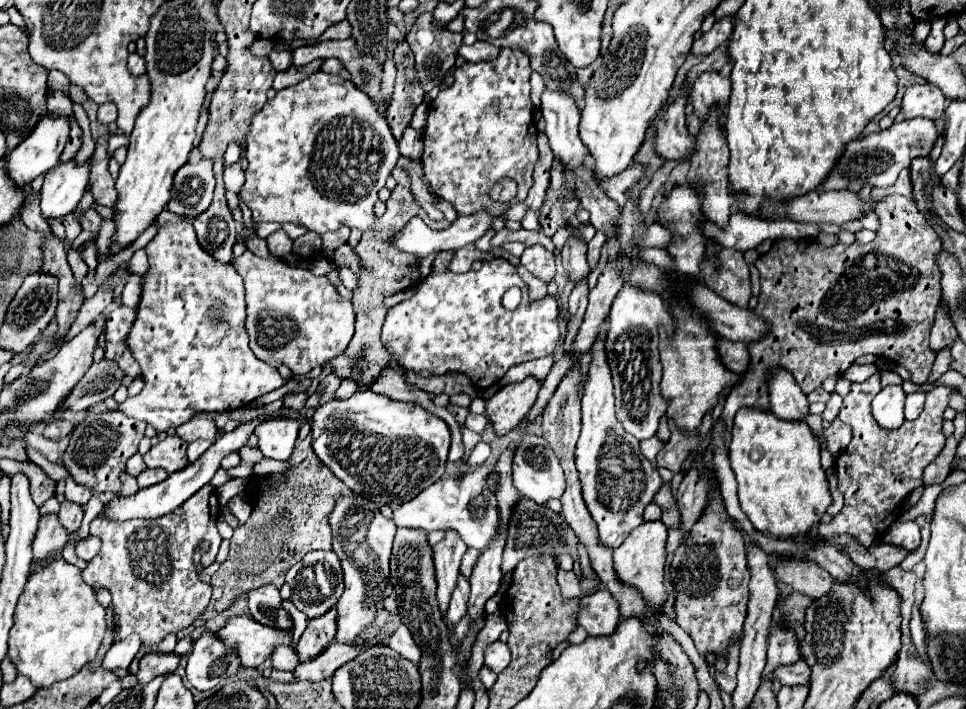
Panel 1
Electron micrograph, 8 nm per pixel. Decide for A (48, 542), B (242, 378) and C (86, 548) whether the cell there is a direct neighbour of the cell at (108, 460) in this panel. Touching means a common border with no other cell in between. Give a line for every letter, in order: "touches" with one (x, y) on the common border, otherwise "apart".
A: apart
B: touches (131, 416)
C: apart

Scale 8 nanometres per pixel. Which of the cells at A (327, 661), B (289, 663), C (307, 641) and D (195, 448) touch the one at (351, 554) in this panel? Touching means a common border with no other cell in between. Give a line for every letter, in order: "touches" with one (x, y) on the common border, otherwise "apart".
A: touches (343, 644)
B: apart
C: touches (336, 623)
D: apart

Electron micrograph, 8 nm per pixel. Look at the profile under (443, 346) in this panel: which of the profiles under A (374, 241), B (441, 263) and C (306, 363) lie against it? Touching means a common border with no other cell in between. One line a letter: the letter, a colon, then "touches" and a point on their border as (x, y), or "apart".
A: touches (385, 343)
B: touches (439, 272)
C: apart

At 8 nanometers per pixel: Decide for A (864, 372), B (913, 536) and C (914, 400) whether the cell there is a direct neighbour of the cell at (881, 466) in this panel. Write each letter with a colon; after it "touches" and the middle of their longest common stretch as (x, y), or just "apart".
A: touches (863, 381)
B: touches (887, 528)
C: touches (921, 411)

